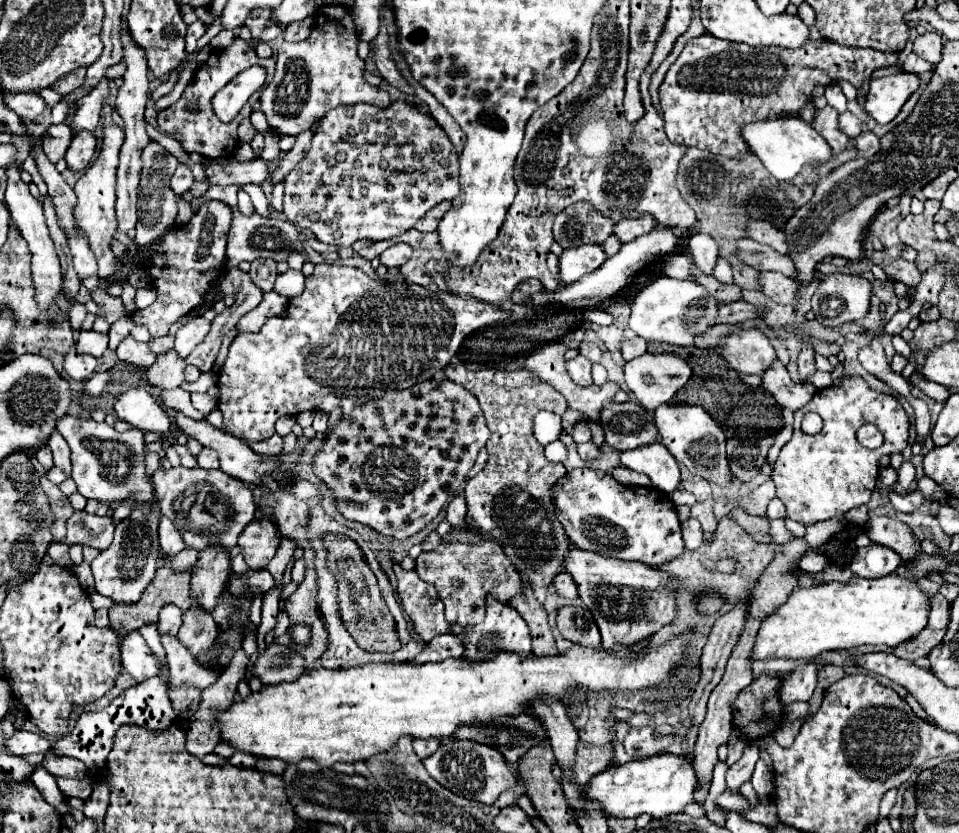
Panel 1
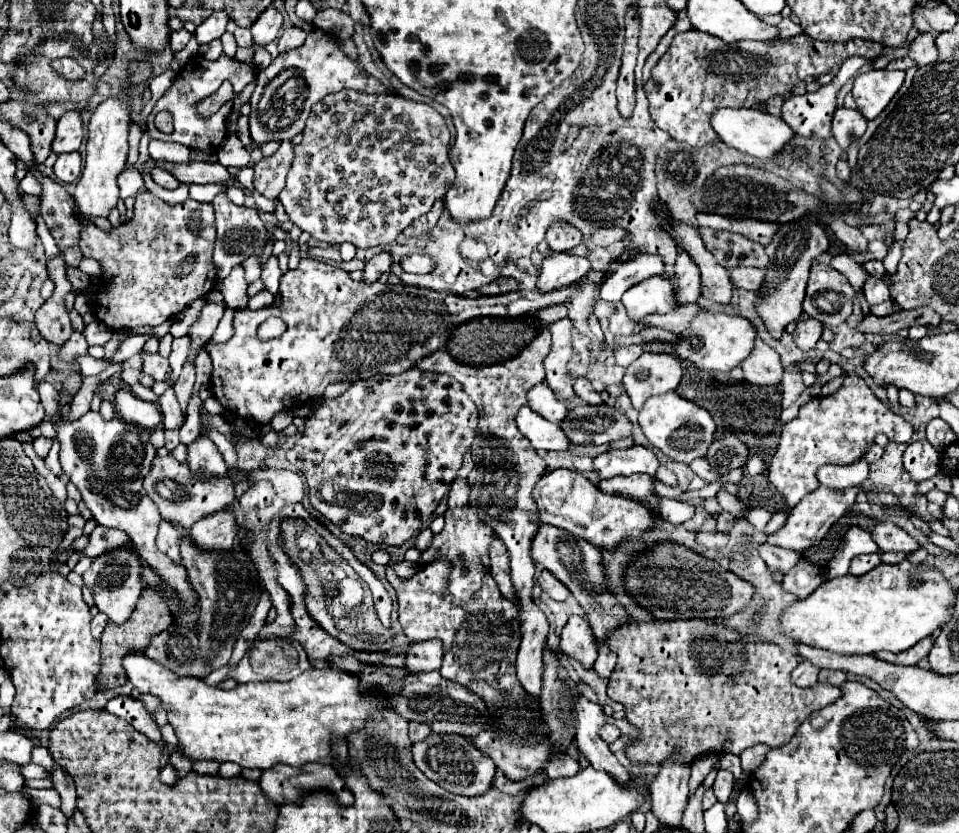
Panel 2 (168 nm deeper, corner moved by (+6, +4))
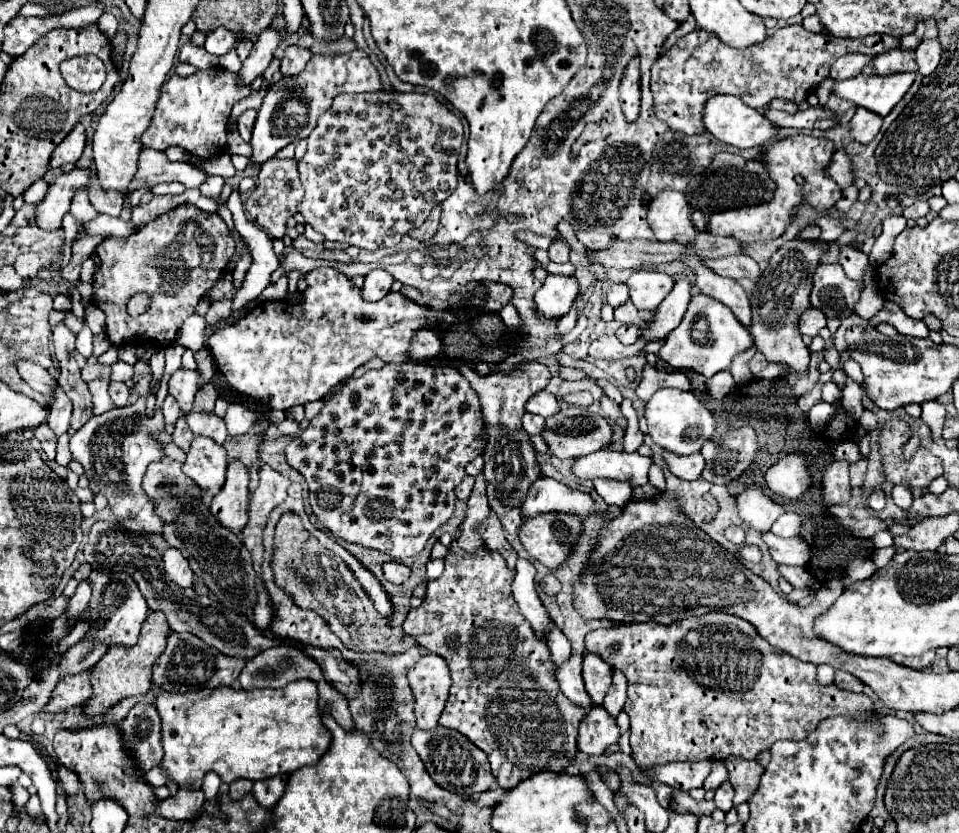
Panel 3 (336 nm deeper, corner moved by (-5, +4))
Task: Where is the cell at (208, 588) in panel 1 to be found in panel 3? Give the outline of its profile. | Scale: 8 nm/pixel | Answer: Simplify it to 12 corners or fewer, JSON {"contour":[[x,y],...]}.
{"contour":[[229,462],[213,514],[231,532],[247,520],[249,472]]}

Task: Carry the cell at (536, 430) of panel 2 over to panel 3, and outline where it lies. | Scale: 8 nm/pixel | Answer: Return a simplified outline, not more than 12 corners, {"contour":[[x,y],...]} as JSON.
{"contour":[[535,414],[523,416],[523,430],[527,434],[541,434],[545,422]]}

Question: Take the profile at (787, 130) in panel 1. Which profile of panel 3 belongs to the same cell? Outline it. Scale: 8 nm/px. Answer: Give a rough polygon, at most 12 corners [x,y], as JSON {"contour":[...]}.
{"contour":[[737,96],[703,106],[703,126],[735,148],[765,146],[777,126]]}

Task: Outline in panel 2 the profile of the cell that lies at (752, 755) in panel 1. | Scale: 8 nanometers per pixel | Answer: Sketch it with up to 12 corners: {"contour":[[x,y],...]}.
{"contour":[[718,770],[714,792],[720,802],[726,802],[734,776],[728,770]]}

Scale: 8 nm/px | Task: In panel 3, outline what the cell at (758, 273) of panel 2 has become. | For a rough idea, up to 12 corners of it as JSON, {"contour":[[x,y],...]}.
{"contour":[[747,254],[704,263],[719,276],[757,280],[759,266]]}

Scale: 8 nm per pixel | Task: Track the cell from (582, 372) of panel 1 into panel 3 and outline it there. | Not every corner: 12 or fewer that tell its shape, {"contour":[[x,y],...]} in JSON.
{"contour":[[607,396],[601,398],[601,410],[609,420],[617,422],[623,430],[627,418]]}

